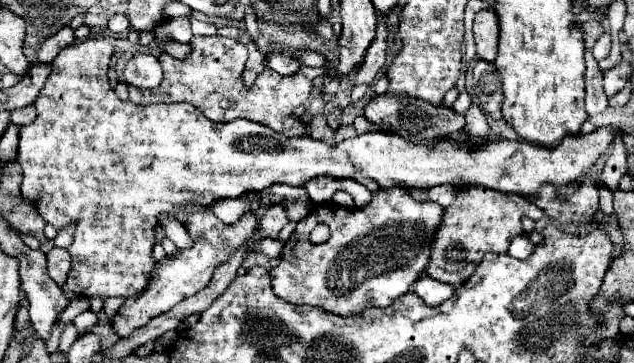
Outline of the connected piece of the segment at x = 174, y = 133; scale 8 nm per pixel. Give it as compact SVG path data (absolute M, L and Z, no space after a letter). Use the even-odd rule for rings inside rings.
M99 37L99 39L85 39L81 43L75 43L75 45L69 45L69 47L61 49L61 53L53 59L53 63L51 63L51 75L47 77L47 83L45 83L45 87L41 89L41 93L39 93L39 97L35 101L35 107L37 107L35 121L29 123L29 125L25 125L25 127L21 127L21 131L19 131L17 161L23 167L23 183L21 183L23 199L31 201L39 209L39 215L49 225L53 225L55 229L61 229L61 227L65 227L69 223L75 223L75 239L73 239L71 247L67 249L69 255L71 255L71 271L67 275L67 283L63 285L63 293L67 295L67 299L71 299L71 297L103 297L103 299L105 297L131 297L131 295L143 291L145 285L149 283L151 271L155 267L155 259L151 261L151 251L153 251L153 247L157 243L157 239L155 239L155 227L159 227L159 219L163 215L173 217L175 215L175 207L181 207L181 205L201 205L201 207L207 207L207 205L213 205L219 199L235 199L235 197L241 197L243 193L251 193L251 191L259 193L259 191L271 187L273 183L285 183L285 185L303 187L309 179L315 179L315 177L321 177L321 175L329 175L329 177L335 177L335 179L353 179L353 181L365 185L369 191L379 191L379 189L389 189L389 187L431 189L431 187L443 185L443 183L451 183L455 187L463 185L463 183L465 185L483 185L483 187L489 187L489 189L495 189L495 191L501 191L501 193L537 193L543 185L555 185L557 189L563 189L569 183L577 183L583 175L589 173L589 169L595 165L595 161L613 143L615 133L617 133L615 127L599 127L599 129L595 129L589 135L563 137L563 141L555 149L545 149L545 147L535 145L535 143L509 141L509 139L501 139L499 137L495 141L479 145L475 149L475 153L473 153L473 151L467 151L467 145L459 145L459 143L451 143L451 141L437 141L435 145L429 145L429 143L415 145L411 141L405 141L399 135L375 131L375 133L351 137L351 139L347 139L347 141L331 147L331 145L327 145L323 141L317 141L317 139L311 139L307 135L305 137L293 137L293 139L289 139L289 137L283 137L283 135L275 133L269 127L263 127L259 123L251 123L247 119L235 119L231 123L213 123L199 109L195 109L189 103L171 103L171 105L155 103L155 105L143 107L143 105L135 105L131 101L121 101L115 95L115 91L111 89L109 79L107 79L107 69L109 69L111 55L113 55L113 47L103 37Z

